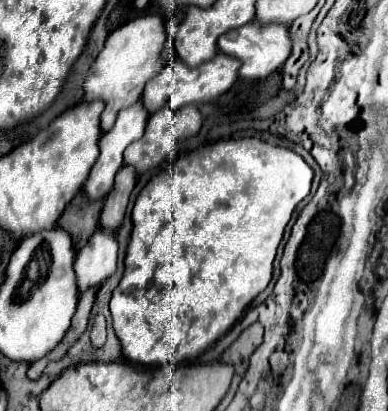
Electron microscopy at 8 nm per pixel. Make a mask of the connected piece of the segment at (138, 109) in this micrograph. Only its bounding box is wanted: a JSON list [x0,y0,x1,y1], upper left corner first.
[84,101,148,201]

